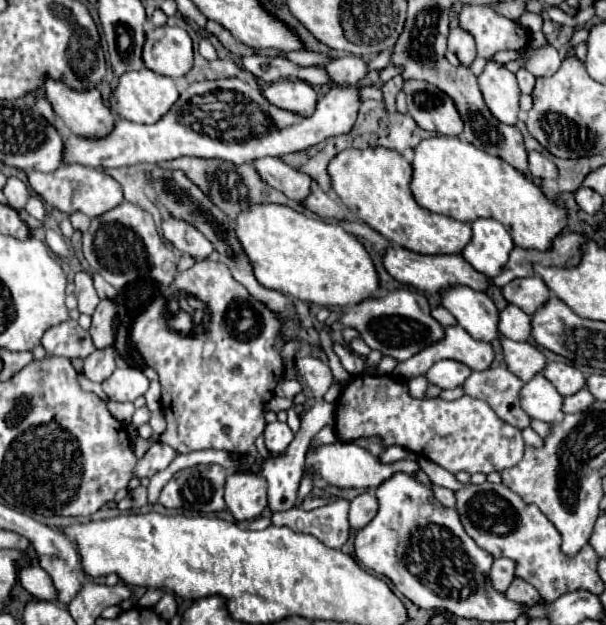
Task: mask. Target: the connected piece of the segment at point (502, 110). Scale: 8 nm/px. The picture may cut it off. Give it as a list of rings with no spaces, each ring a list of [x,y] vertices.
[[[488,60],[482,74],[478,76],[478,84],[490,112],[504,124],[516,124],[520,112],[520,90],[516,76],[504,64]]]

